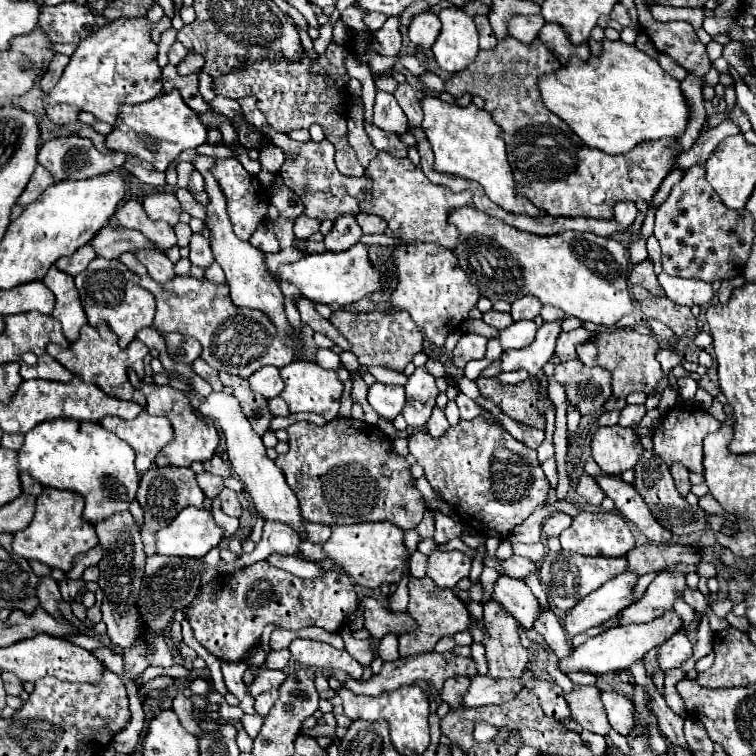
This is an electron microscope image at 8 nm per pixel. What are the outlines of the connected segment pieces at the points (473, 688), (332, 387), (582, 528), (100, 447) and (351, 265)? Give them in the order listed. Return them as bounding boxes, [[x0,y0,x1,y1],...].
[[462,676,522,708],[280,360,342,420],[560,512,636,558],[18,418,140,524],[278,242,384,308]]

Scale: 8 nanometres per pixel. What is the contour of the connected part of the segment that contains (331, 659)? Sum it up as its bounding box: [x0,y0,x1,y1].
[290,640,362,680]

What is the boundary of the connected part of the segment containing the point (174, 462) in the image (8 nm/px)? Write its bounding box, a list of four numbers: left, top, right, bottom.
[130,372,220,466]

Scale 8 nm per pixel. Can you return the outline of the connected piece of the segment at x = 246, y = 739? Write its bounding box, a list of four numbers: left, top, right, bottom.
[230,719,253,752]

